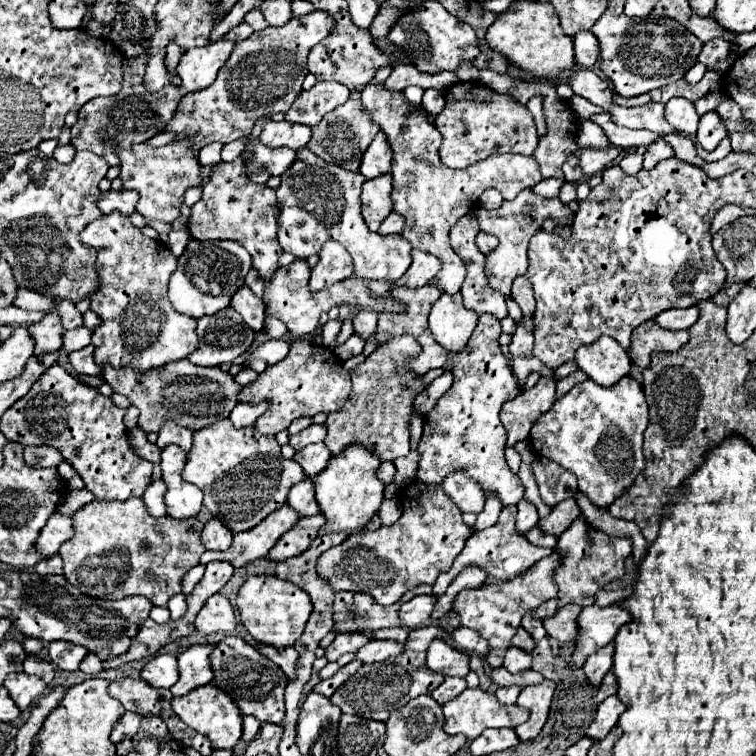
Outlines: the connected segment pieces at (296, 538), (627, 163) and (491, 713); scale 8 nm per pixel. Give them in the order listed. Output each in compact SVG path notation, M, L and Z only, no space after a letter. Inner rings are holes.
M322 514L310 516L310 518L302 518L290 532L286 532L276 546L270 550L270 558L274 562L282 562L284 558L290 556L298 556L304 550L308 550L310 542L318 536L318 530L322 528L322 522L326 522L326 518L322 518Z
M630 152L630 154L626 154L620 162L618 162L618 166L626 172L626 174L636 174L640 168L642 168L642 154L636 154L636 152Z
M468 688L464 690L460 696L456 696L454 700L444 704L444 718L446 718L446 732L448 734L464 734L468 736L468 740L480 736L486 728L516 728L522 722L526 722L530 718L530 712L526 708L520 708L516 704L506 706L500 704L492 692L484 692L482 688Z

